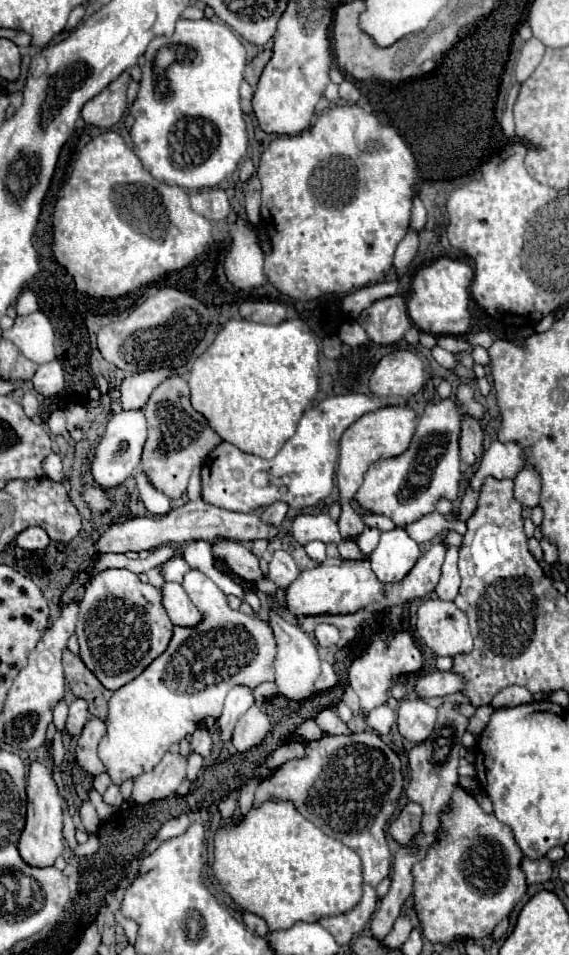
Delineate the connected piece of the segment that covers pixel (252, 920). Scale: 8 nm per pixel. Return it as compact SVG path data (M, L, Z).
M245 913L243 915L243 923L251 929L251 931L255 931L257 935L261 935L261 937L265 937L267 933L269 933L269 929L267 929L267 923L259 917L259 915L253 915L253 913Z

